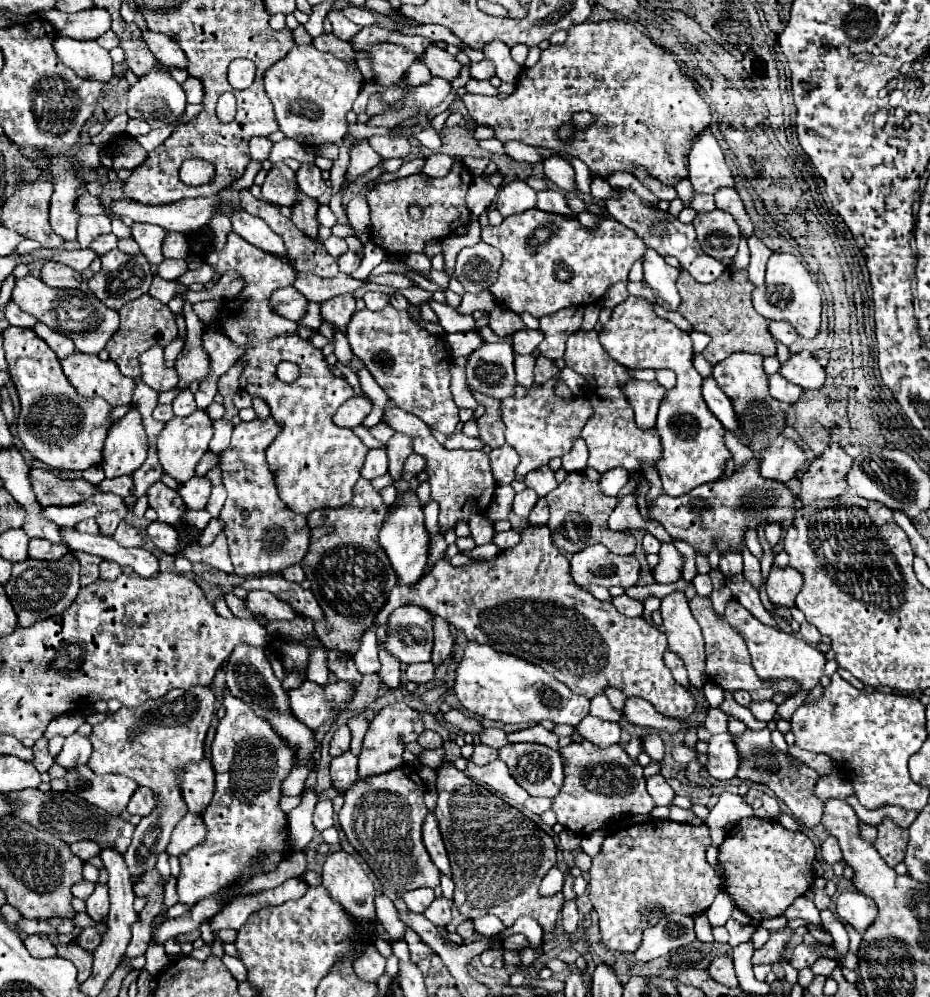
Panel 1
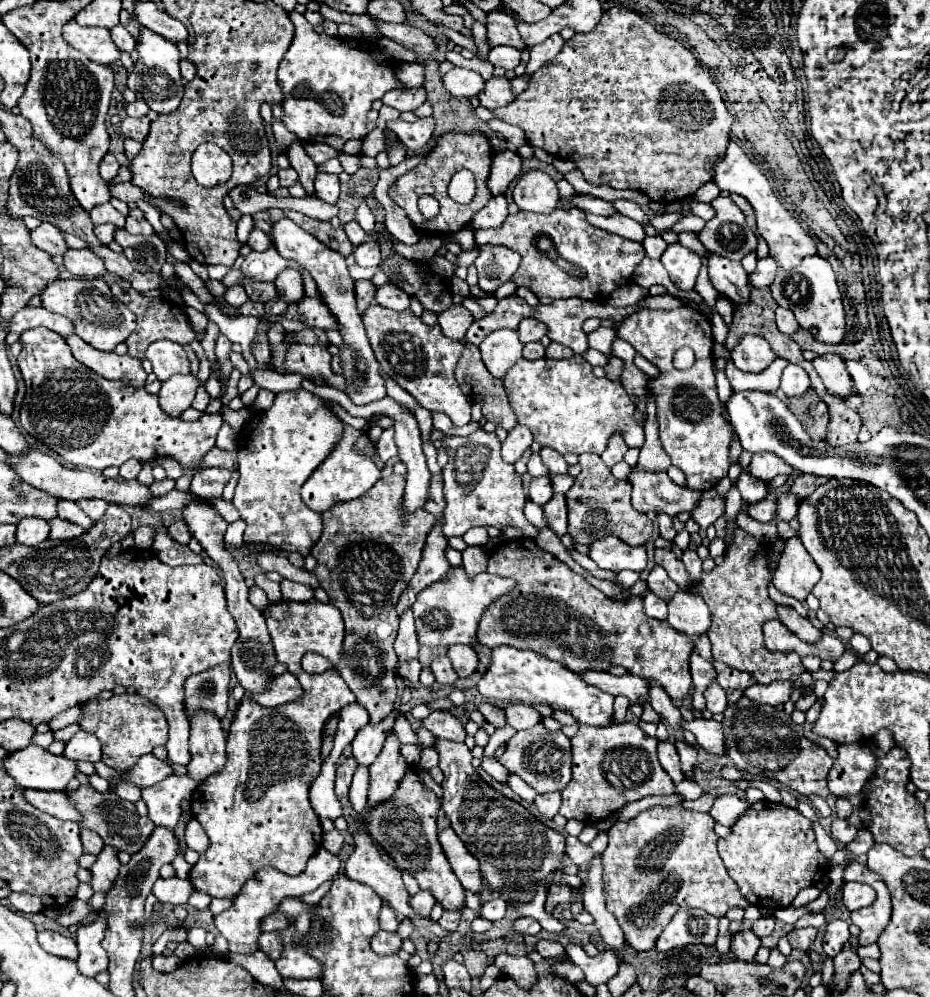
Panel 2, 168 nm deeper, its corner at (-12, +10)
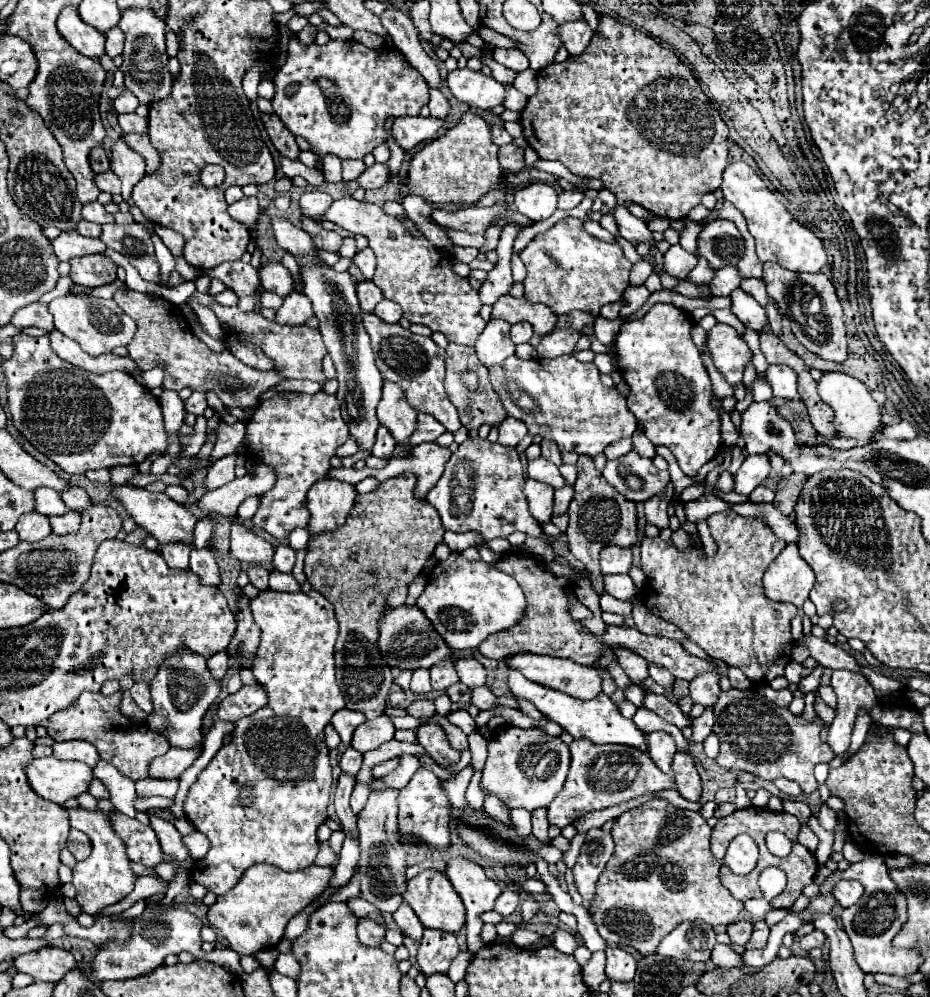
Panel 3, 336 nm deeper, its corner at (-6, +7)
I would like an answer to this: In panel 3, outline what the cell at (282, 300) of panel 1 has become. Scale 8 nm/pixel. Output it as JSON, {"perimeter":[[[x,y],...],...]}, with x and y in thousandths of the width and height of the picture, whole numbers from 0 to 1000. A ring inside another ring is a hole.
{"perimeter":[[[292,263],[292,265],[284,265],[280,271],[280,283],[282,283],[282,289],[288,291],[288,293],[295,293],[299,297],[310,297],[314,291],[316,291],[316,281],[310,273],[310,269],[305,269],[303,265],[299,263]]]}

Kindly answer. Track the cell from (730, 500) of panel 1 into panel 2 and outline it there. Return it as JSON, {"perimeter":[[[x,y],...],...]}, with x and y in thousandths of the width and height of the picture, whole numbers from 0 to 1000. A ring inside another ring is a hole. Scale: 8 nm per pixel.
{"perimeter":[[[686,466],[677,468],[673,478],[680,486],[680,507],[688,515],[716,515],[720,519],[740,513],[744,515],[755,494],[727,486],[716,472],[697,472]]]}

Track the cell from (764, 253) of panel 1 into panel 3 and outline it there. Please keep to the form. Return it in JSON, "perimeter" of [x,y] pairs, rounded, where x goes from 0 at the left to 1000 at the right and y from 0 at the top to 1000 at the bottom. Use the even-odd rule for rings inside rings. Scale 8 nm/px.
{"perimeter":[[[802,279],[802,281],[798,281],[796,289],[798,289],[800,293],[809,295],[809,297],[815,301],[815,305],[819,305],[819,307],[824,305],[824,301],[826,301],[826,295],[824,295],[824,285],[822,285],[817,279]]]}

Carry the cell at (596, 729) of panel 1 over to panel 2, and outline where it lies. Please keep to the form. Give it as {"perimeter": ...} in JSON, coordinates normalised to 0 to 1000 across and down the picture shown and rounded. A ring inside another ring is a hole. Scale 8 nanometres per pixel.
{"perimeter":[[[665,697],[660,703],[660,727],[669,725],[673,719],[673,711],[677,709],[677,703],[671,697]]]}

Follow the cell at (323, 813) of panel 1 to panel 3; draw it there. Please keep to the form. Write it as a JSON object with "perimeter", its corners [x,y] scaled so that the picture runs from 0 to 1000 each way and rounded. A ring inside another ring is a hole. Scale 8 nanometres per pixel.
{"perimeter":[[[376,748],[376,750],[368,756],[368,760],[366,760],[366,772],[368,772],[368,774],[374,774],[376,778],[381,778],[381,776],[385,774],[387,766],[389,766],[389,756],[383,754],[378,748]]]}

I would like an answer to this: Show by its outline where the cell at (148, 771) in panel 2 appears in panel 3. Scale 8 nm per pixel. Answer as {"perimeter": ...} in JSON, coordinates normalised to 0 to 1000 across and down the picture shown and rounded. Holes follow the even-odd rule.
{"perimeter":[[[185,748],[178,756],[166,760],[161,764],[159,778],[172,780],[172,782],[191,780],[213,758],[215,758],[215,752],[196,752],[196,750]]]}

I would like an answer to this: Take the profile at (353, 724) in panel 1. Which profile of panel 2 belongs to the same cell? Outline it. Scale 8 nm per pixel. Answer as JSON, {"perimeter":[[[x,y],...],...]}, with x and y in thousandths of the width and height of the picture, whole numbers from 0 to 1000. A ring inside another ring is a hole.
{"perimeter":[[[419,476],[406,480],[404,486],[389,498],[368,505],[346,515],[348,531],[342,545],[335,549],[340,571],[335,573],[344,589],[353,595],[370,619],[372,661],[355,667],[351,663],[333,663],[333,657],[325,661],[325,669],[331,675],[346,675],[361,671],[372,683],[385,705],[398,715],[398,725],[406,725],[424,711],[426,703],[426,655],[424,641],[428,633],[426,605],[445,579],[454,561],[458,539],[471,523],[469,517],[449,511],[445,515],[434,513],[434,476]]]}

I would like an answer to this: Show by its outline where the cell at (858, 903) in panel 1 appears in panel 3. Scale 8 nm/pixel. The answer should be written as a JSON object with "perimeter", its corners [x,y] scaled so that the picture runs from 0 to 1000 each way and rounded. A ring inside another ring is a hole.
{"perimeter":[[[901,885],[897,891],[897,899],[905,911],[914,911],[916,907],[920,907],[927,897],[929,891],[923,885]]]}

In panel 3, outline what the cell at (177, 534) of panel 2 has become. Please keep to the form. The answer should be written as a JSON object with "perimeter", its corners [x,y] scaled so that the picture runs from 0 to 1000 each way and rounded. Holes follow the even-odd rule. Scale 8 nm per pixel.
{"perimeter":[[[185,544],[185,546],[174,546],[172,556],[176,558],[176,562],[181,564],[183,570],[202,570],[202,558],[204,558],[204,548],[194,546],[194,544]]]}

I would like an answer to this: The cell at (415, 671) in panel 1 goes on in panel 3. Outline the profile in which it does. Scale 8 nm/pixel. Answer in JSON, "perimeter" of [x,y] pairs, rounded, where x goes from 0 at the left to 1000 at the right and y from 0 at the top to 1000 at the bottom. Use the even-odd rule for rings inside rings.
{"perimeter":[[[477,662],[473,666],[467,666],[462,670],[462,676],[465,676],[465,690],[467,692],[480,692],[492,684],[492,676],[488,672],[486,662]]]}

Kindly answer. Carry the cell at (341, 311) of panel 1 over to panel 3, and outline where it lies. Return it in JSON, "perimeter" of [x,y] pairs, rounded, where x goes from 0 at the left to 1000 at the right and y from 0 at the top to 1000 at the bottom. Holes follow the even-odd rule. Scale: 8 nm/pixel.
{"perimeter":[[[391,281],[391,283],[383,285],[383,293],[385,293],[385,303],[387,303],[389,313],[400,313],[402,307],[413,299],[409,289],[398,281]]]}

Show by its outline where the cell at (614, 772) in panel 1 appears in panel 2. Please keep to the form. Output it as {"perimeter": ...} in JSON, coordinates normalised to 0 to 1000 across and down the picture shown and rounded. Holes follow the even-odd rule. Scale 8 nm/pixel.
{"perimeter":[[[682,725],[656,727],[649,731],[624,727],[615,741],[615,783],[604,793],[602,817],[628,827],[641,827],[673,805],[697,797],[723,797],[725,785],[705,759],[705,739],[697,739]]]}

